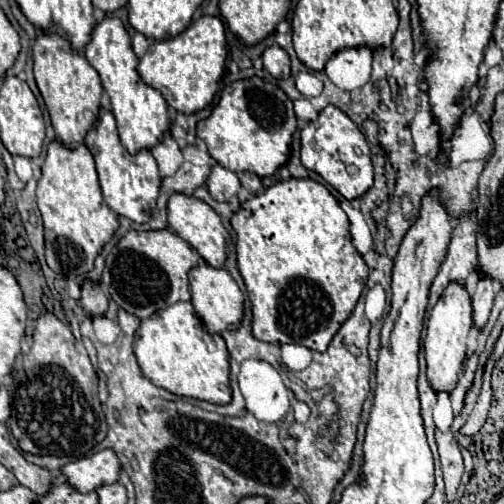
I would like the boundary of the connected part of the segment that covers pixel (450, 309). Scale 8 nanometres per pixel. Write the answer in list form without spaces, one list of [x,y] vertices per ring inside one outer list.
[[[450,283],[440,301],[434,305],[426,325],[424,353],[426,353],[426,377],[436,393],[452,393],[458,383],[458,371],[466,359],[466,339],[472,329],[472,305],[466,289],[458,283]]]

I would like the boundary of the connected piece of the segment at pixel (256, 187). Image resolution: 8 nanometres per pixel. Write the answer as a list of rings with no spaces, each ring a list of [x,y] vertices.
[[[238,173],[238,179],[240,179],[242,187],[250,193],[258,193],[262,189],[262,183],[254,173]]]

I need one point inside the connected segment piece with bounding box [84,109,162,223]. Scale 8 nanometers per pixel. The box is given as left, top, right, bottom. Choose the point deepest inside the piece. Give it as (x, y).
(130, 184)

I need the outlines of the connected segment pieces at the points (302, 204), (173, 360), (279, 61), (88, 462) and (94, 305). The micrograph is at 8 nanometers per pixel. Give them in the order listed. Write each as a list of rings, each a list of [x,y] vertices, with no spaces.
[[[312,179],[278,181],[264,193],[242,203],[240,211],[232,217],[232,227],[238,235],[238,269],[252,303],[252,333],[256,339],[274,345],[298,343],[314,351],[324,351],[342,323],[352,315],[368,279],[368,267],[350,239],[350,221],[334,195]]]
[[[174,303],[144,319],[134,337],[134,353],[142,373],[156,385],[180,397],[192,397],[216,405],[232,399],[228,381],[228,349],[220,335],[210,335],[194,313],[192,303]]]
[[[278,45],[268,47],[262,53],[262,61],[264,61],[264,69],[272,77],[276,77],[276,79],[288,79],[290,77],[290,59],[282,47],[278,47]]]
[[[104,449],[92,457],[82,457],[60,469],[68,485],[80,493],[96,491],[102,485],[112,485],[118,481],[120,463],[112,449]]]
[[[86,281],[86,283],[82,285],[82,297],[80,297],[80,303],[82,303],[84,311],[90,313],[92,317],[104,315],[106,309],[108,309],[108,299],[106,299],[102,287],[96,285],[96,283],[90,283],[90,281]]]

